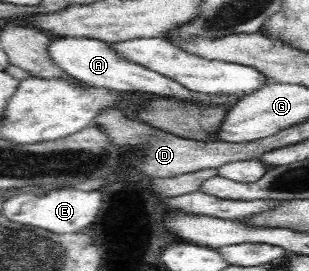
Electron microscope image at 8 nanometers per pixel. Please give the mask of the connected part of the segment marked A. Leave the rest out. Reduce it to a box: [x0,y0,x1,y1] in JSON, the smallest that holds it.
[47,35,240,109]

